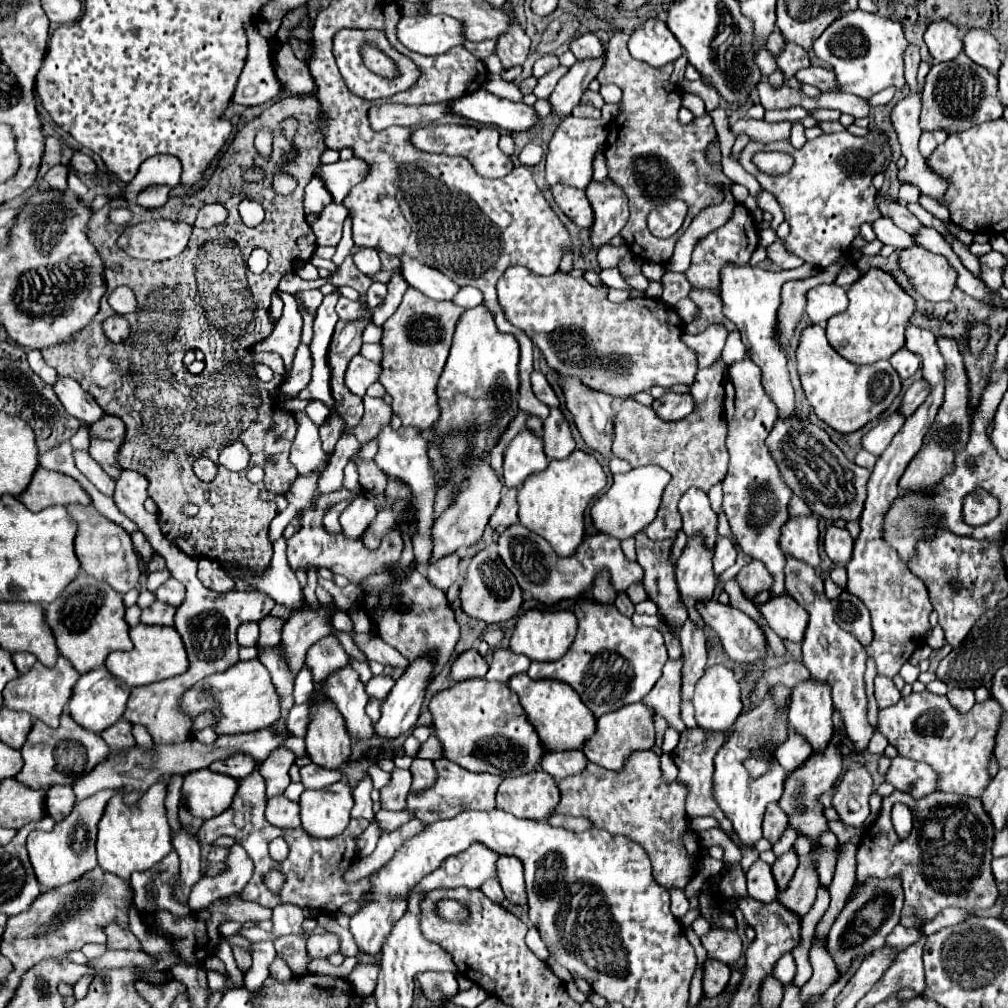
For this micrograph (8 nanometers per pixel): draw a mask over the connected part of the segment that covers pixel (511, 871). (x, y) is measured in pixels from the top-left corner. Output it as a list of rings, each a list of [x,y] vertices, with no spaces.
[[[501,855],[497,861],[497,879],[505,897],[515,905],[527,905],[527,891],[523,881],[523,865],[515,857]]]

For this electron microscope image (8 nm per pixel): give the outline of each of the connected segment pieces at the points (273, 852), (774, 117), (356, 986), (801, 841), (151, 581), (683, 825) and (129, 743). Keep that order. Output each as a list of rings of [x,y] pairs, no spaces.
[[[277,837],[277,839],[273,839],[271,843],[269,843],[269,855],[271,855],[271,859],[275,859],[275,861],[283,861],[283,859],[287,859],[287,855],[289,855],[289,847],[287,847],[287,843],[281,839],[281,837]]]
[[[793,107],[793,109],[779,109],[779,111],[765,111],[765,121],[799,121],[799,119],[805,119],[809,117],[809,111],[803,109],[803,107]]]
[[[358,964],[348,977],[354,993],[361,997],[371,995],[380,969],[379,964]]]
[[[803,833],[797,837],[797,841],[795,841],[795,845],[793,845],[793,849],[795,849],[795,853],[797,853],[799,857],[805,857],[805,855],[811,851],[811,847],[813,847],[811,837],[809,837],[809,835],[803,835]]]
[[[161,569],[161,571],[155,571],[155,573],[149,573],[149,577],[147,577],[147,587],[149,587],[149,591],[155,591],[157,587],[161,587],[169,577],[171,577],[171,573],[169,573],[167,569]]]
[[[637,751],[627,759],[623,771],[607,771],[589,763],[581,775],[559,781],[559,789],[561,803],[555,813],[585,817],[597,829],[637,841],[647,851],[653,863],[655,881],[661,887],[683,889],[699,873],[703,845],[699,835],[691,829],[685,811],[687,785],[663,781],[659,757],[653,751]]]
[[[125,719],[111,725],[107,731],[101,733],[101,737],[111,747],[111,751],[125,751],[135,747],[135,739],[131,735],[131,723],[127,723]]]

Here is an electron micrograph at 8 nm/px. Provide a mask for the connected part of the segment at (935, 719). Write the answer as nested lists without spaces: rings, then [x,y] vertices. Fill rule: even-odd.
[[[923,691],[911,693],[899,703],[879,709],[877,729],[899,749],[901,757],[929,763],[939,773],[939,791],[979,797],[991,783],[987,765],[989,755],[995,749],[995,733],[999,729],[1001,713],[999,703],[995,699],[987,699],[961,715],[949,705],[947,697]]]

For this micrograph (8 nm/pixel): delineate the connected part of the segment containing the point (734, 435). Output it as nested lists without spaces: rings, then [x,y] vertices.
[[[751,359],[733,363],[727,369],[725,383],[725,419],[727,419],[727,449],[731,455],[729,471],[723,479],[723,509],[729,519],[731,531],[739,541],[743,553],[759,559],[773,573],[775,583],[770,592],[775,598],[785,593],[785,555],[779,547],[779,529],[789,519],[787,503],[791,499],[791,489],[783,483],[777,463],[771,459],[765,439],[777,421],[775,403],[767,399],[763,385],[759,383],[759,367]]]

